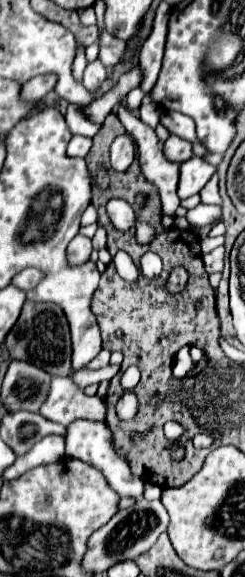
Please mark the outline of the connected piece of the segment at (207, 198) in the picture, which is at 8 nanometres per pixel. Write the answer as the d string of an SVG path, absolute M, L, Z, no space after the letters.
M217 174L205 184L205 188L199 192L201 196L201 204L221 204L221 196L219 196L219 188L217 188Z

